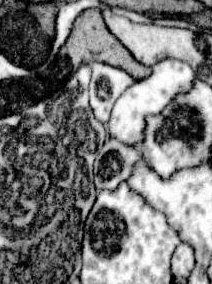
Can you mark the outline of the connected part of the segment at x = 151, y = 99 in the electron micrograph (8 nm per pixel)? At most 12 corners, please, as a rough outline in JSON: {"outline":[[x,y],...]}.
{"outline":[[159,60],[113,106],[109,138],[143,140],[145,118],[193,88],[183,60]]}

